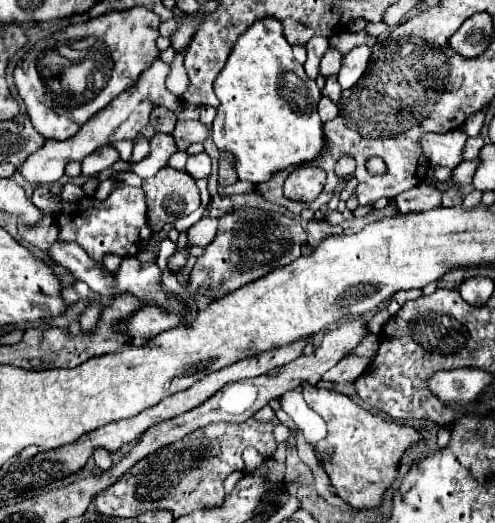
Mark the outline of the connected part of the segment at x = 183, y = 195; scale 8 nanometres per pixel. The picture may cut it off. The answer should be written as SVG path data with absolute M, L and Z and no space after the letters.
M164 167L142 185L146 201L154 207L162 207L172 217L190 215L200 207L200 193L196 181L184 173Z

